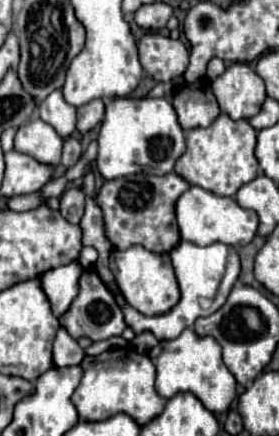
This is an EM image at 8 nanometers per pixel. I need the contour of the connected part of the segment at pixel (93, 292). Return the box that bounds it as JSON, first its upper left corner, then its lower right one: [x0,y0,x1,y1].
[59,270,125,342]

